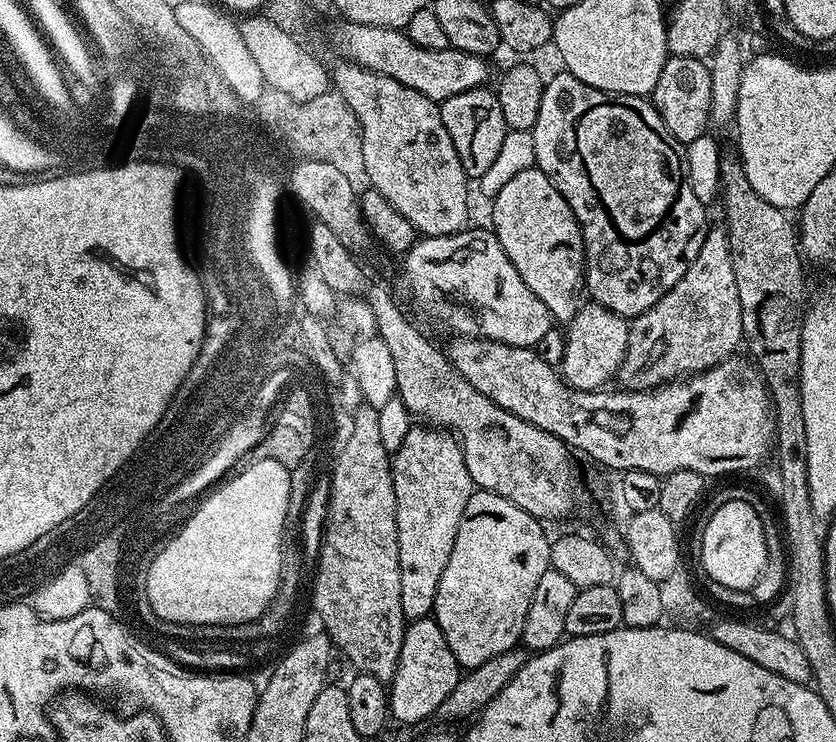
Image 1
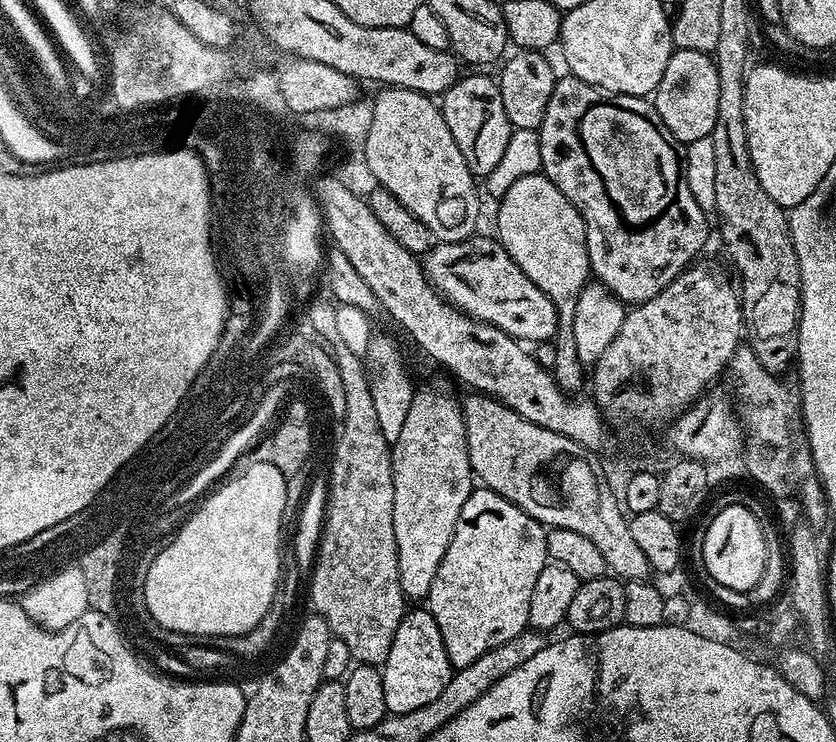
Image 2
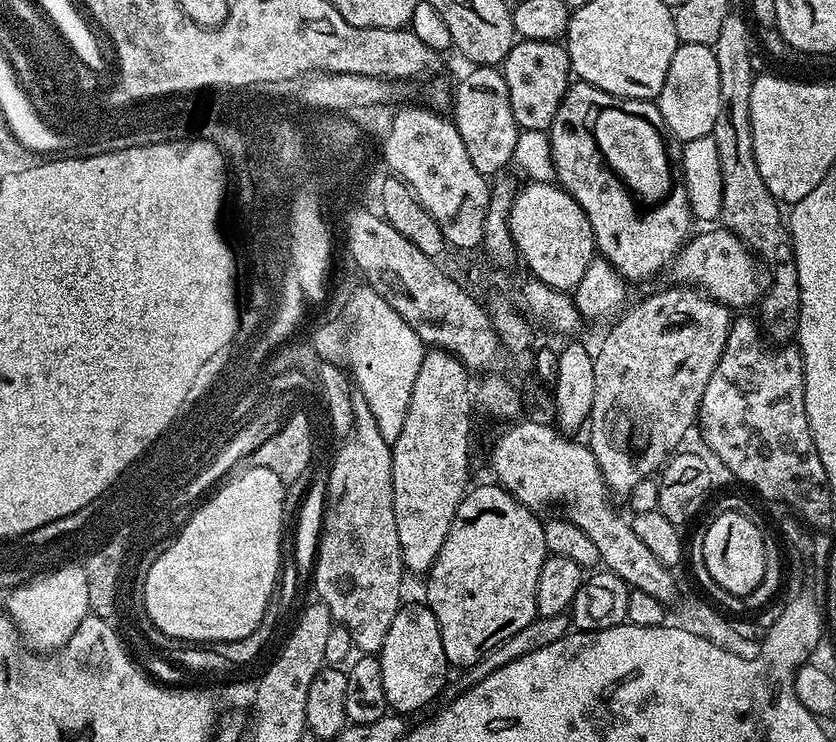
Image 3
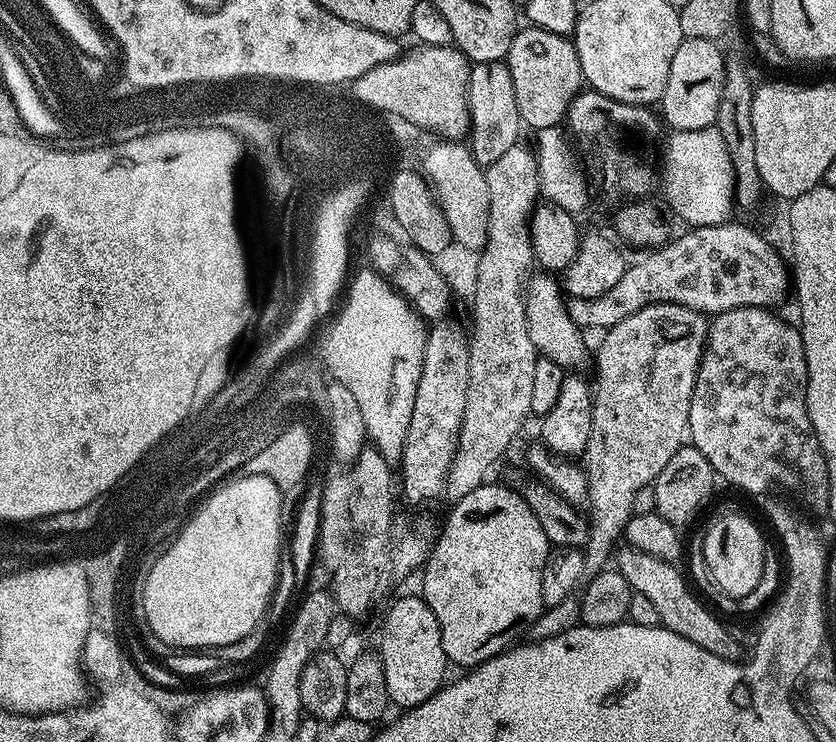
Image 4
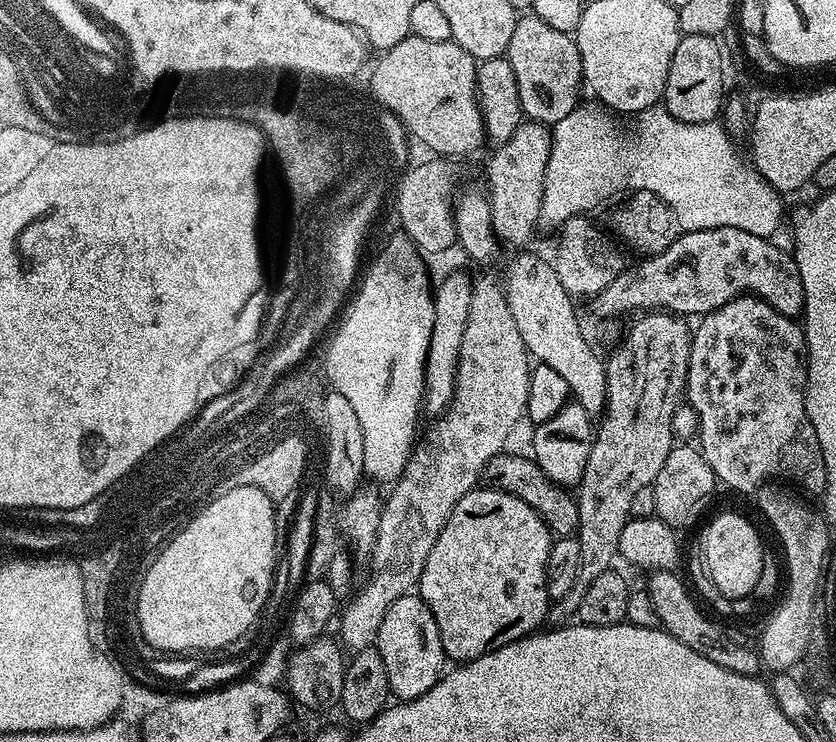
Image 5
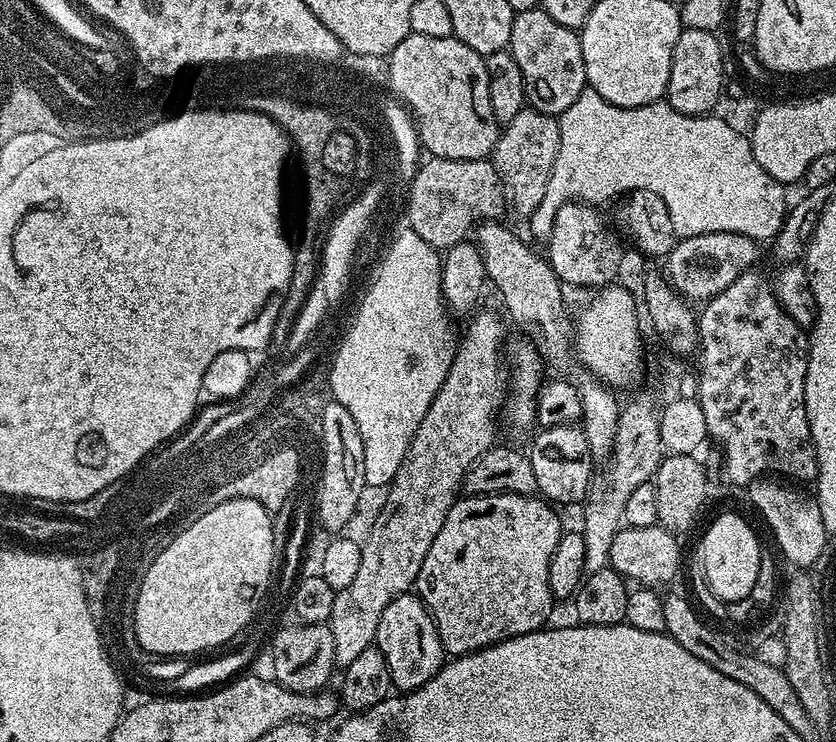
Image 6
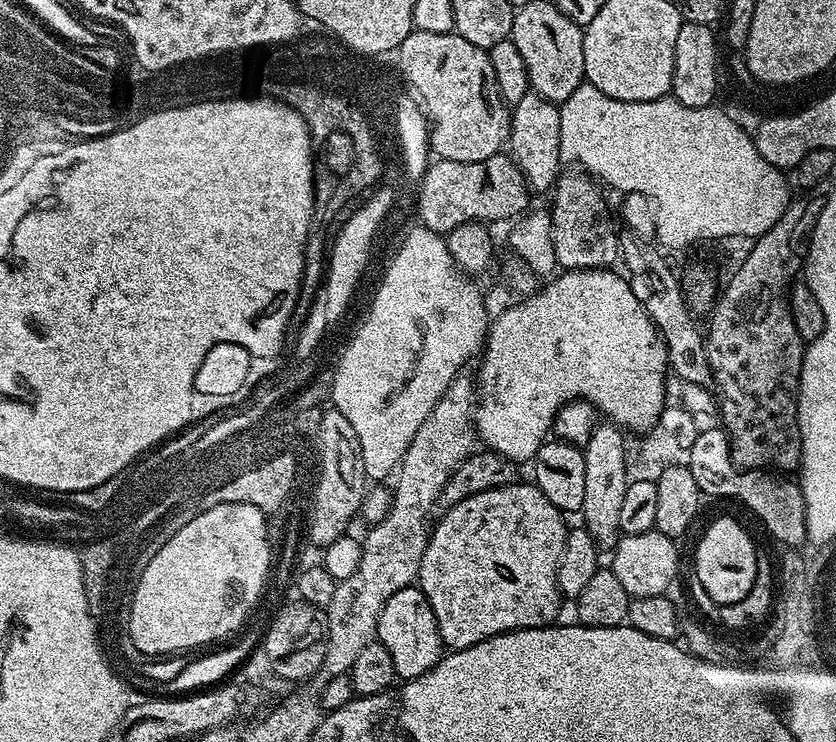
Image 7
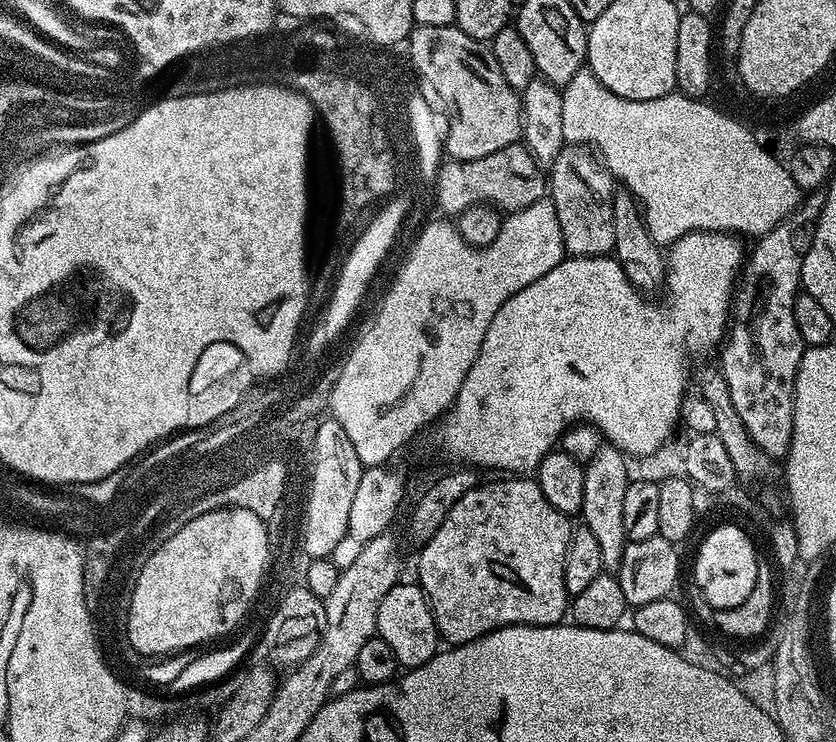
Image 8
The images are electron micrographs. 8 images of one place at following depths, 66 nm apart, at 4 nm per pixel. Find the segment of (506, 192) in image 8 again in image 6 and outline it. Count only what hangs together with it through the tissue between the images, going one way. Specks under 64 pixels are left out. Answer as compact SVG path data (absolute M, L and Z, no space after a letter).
M440 157L425 159L416 169L416 176L413 178L412 184L406 189L406 195L408 195L406 214L413 219L409 224L419 224L414 229L414 234L418 234L424 242L437 250L453 248L459 240L465 239L469 235L474 222L503 217L504 208L506 212L504 182L500 179L500 171L488 158L476 161L450 161L448 158Z

